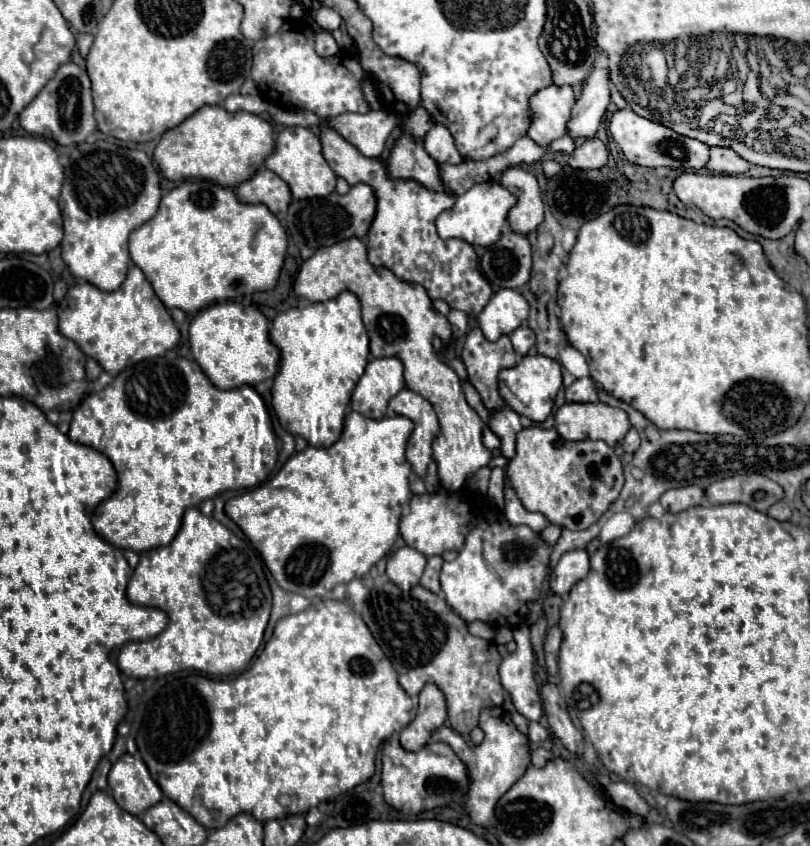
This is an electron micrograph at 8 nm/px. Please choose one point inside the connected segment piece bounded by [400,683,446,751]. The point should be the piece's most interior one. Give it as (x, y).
(431, 714)

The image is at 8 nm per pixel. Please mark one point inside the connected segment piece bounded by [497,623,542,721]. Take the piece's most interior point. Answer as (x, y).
(517, 669)

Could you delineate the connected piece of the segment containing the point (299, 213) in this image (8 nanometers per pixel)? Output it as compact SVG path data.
M358 183L346 195L330 193L324 203L320 203L318 199L316 201L314 199L292 201L290 209L288 209L288 223L294 227L294 233L296 233L298 241L302 239L308 247L320 249L320 247L334 245L338 241L350 239L350 237L364 239L368 229L370 229L370 223L374 219L374 213L376 213L374 189L366 183Z

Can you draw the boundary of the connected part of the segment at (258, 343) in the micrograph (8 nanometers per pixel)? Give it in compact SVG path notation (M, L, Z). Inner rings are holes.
M232 301L214 303L214 305L202 309L192 319L190 349L192 349L192 357L196 359L196 363L210 377L210 381L214 381L214 387L218 387L218 389L236 389L240 385L254 387L260 381L272 379L278 373L278 365L280 365L280 353L268 337L268 319L256 307L252 307L252 305L244 307L242 303L232 303Z

